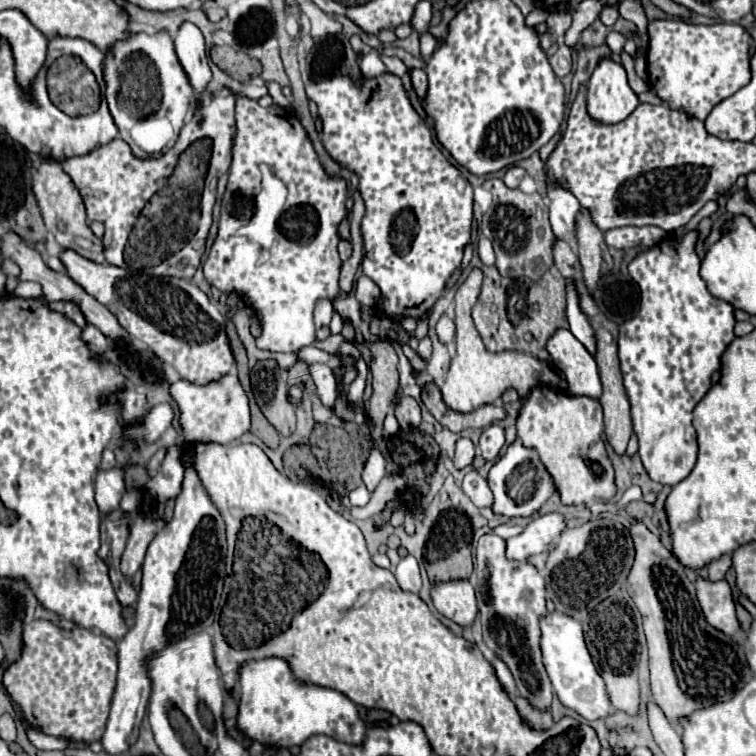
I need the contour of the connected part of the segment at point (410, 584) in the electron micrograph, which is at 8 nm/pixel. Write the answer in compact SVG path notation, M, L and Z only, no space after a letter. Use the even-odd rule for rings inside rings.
M406 556L400 560L396 572L394 572L400 588L404 592L414 592L418 594L422 588L422 580L420 580L420 570L418 570L418 562L414 556Z

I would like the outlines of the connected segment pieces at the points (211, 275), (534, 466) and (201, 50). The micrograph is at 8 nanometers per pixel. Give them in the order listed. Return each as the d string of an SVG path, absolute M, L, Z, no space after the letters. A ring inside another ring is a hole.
M238 98L236 104L236 142L232 152L230 176L226 184L226 192L222 198L222 214L218 224L218 236L210 248L208 260L204 262L204 276L210 284L214 284L222 292L236 292L242 300L254 310L256 318L262 326L262 336L256 340L258 348L270 352L296 352L302 346L314 344L314 306L322 298L336 300L338 298L338 274L342 260L338 256L338 226L346 220L346 182L340 176L328 176L324 170L312 140L300 120L296 118L292 108L268 106L262 108L256 100ZM260 164L266 164L274 176L278 176L286 188L286 208L280 220L274 220L274 226L256 228L256 232L246 232L246 224L254 214L254 196L258 194L258 180L262 180Z
M518 438L508 444L506 452L492 464L488 472L488 486L494 494L492 510L510 518L532 516L532 512L536 512L556 490L550 472L538 458L538 452L534 448L524 448Z
M182 22L178 32L176 32L176 54L190 78L192 88L196 90L198 96L206 90L206 84L212 78L210 66L208 66L208 54L206 54L206 44L200 28L192 22Z

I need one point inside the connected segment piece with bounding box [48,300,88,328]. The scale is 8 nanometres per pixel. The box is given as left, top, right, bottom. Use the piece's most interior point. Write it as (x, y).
(70, 309)

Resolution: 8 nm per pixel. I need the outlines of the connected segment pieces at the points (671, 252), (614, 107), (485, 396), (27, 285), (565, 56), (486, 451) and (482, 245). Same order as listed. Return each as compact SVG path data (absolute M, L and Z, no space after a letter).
M696 230L676 240L666 236L660 244L636 256L628 270L642 290L642 304L638 314L620 326L618 356L624 374L624 386L632 404L632 426L638 436L638 454L654 482L674 486L682 482L694 468L698 456L696 430L692 424L692 410L708 392L712 372L718 370L718 356L726 344L734 340L734 308L724 300L712 296L700 278L700 258L694 252Z
M612 58L600 60L588 80L590 116L604 124L616 124L628 118L638 104L640 100L628 86L624 66Z
M474 268L464 280L464 284L456 290L456 356L452 358L446 382L440 388L444 402L456 412L472 412L480 406L494 404L508 388L514 388L522 398L526 398L530 390L538 384L538 378L534 382L534 366L538 372L538 360L534 356L518 350L506 350L494 354L484 348L470 316L470 310L480 294L480 286L482 286L482 272Z
M20 282L14 290L14 296L20 298L38 298L42 294L42 286L38 282Z
M560 46L560 50L556 50L554 56L550 56L550 64L558 78L566 76L572 70L572 50L568 46L564 46L564 48Z
M492 424L488 426L482 436L480 436L480 454L484 460L496 460L500 456L500 450L504 446L504 430L498 426L498 424Z
M480 238L478 242L478 254L480 254L480 260L484 266L492 266L494 264L494 249L491 240L486 238Z

